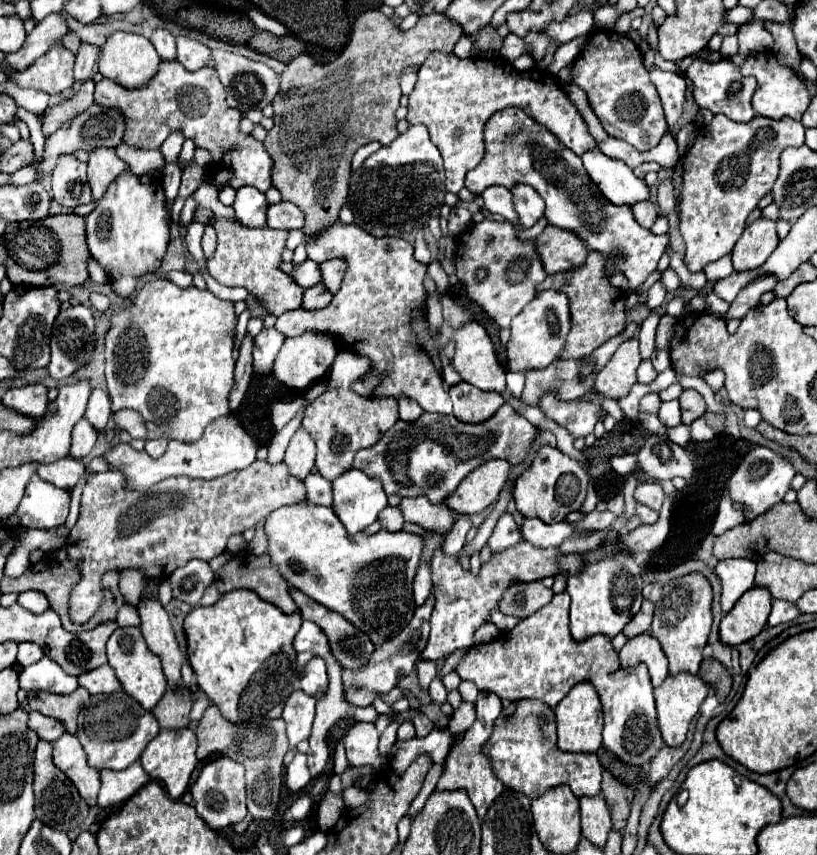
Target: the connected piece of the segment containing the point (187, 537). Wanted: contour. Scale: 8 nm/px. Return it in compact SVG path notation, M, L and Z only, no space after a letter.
M254 461L246 469L230 471L216 479L190 479L190 477L168 477L156 485L152 485L146 493L130 491L124 487L124 477L120 471L106 471L94 475L82 493L80 517L70 531L66 553L68 559L74 559L80 579L70 595L70 619L78 625L88 623L92 615L98 611L104 599L102 575L104 571L124 571L138 569L144 571L148 579L166 579L176 567L188 563L190 559L210 561L212 557L226 551L226 541L230 535L242 533L248 527L254 527L258 521L266 519L274 509L282 505L292 505L306 501L304 483L288 475L284 463L270 465L268 461Z

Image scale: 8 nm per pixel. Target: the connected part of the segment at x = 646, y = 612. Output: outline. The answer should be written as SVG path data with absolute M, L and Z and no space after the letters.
M644 601L642 603L642 609L638 611L638 615L634 615L632 621L622 631L626 635L626 639L638 637L642 633L648 633L650 623L652 623L652 613L654 613L654 603L652 601Z

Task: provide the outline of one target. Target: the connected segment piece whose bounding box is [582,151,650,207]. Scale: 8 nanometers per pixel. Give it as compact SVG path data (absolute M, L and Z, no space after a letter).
M588 151L588 153L584 153L584 155L582 155L582 161L584 161L584 167L586 167L588 175L590 175L592 181L600 187L602 195L604 195L606 199L610 199L610 203L614 203L614 205L630 205L630 207L632 207L632 205L636 205L638 201L648 201L648 197L650 197L648 185L644 183L644 179L636 177L636 175L632 173L632 169L630 169L624 161L610 159L610 157L606 157L604 153L600 153L600 151Z

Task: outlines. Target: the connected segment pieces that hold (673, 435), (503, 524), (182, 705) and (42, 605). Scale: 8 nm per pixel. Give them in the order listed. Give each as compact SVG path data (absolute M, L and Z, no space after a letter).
M678 425L678 427L672 427L672 429L666 429L668 431L668 439L686 447L690 443L690 427L686 425Z
M506 512L500 517L500 521L496 523L490 539L488 539L488 547L498 553L515 545L522 539L522 535L513 516Z
M180 687L178 691L168 689L152 713L162 729L184 729L190 721L188 715L192 703L194 701L186 687Z
M30 591L30 593L20 593L20 595L18 595L18 605L22 605L24 609L28 609L28 611L32 611L32 613L44 613L44 611L50 607L46 595L34 593L34 591Z

